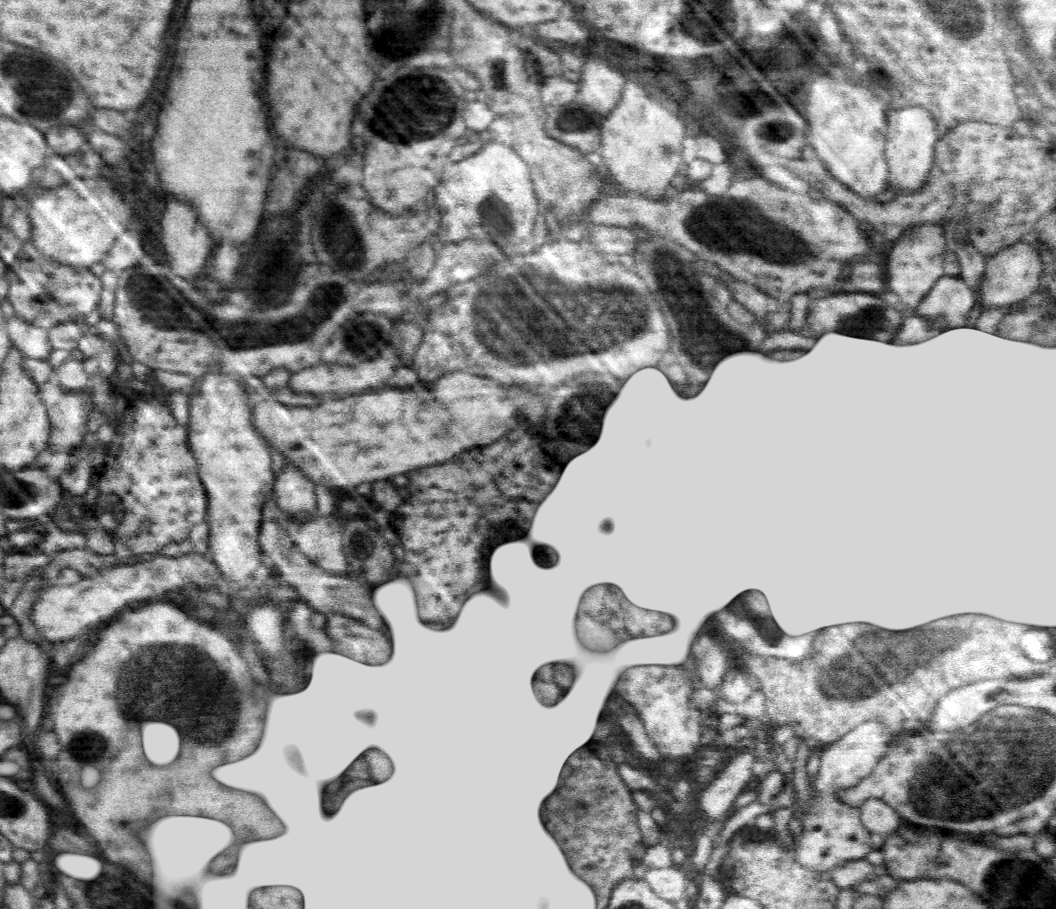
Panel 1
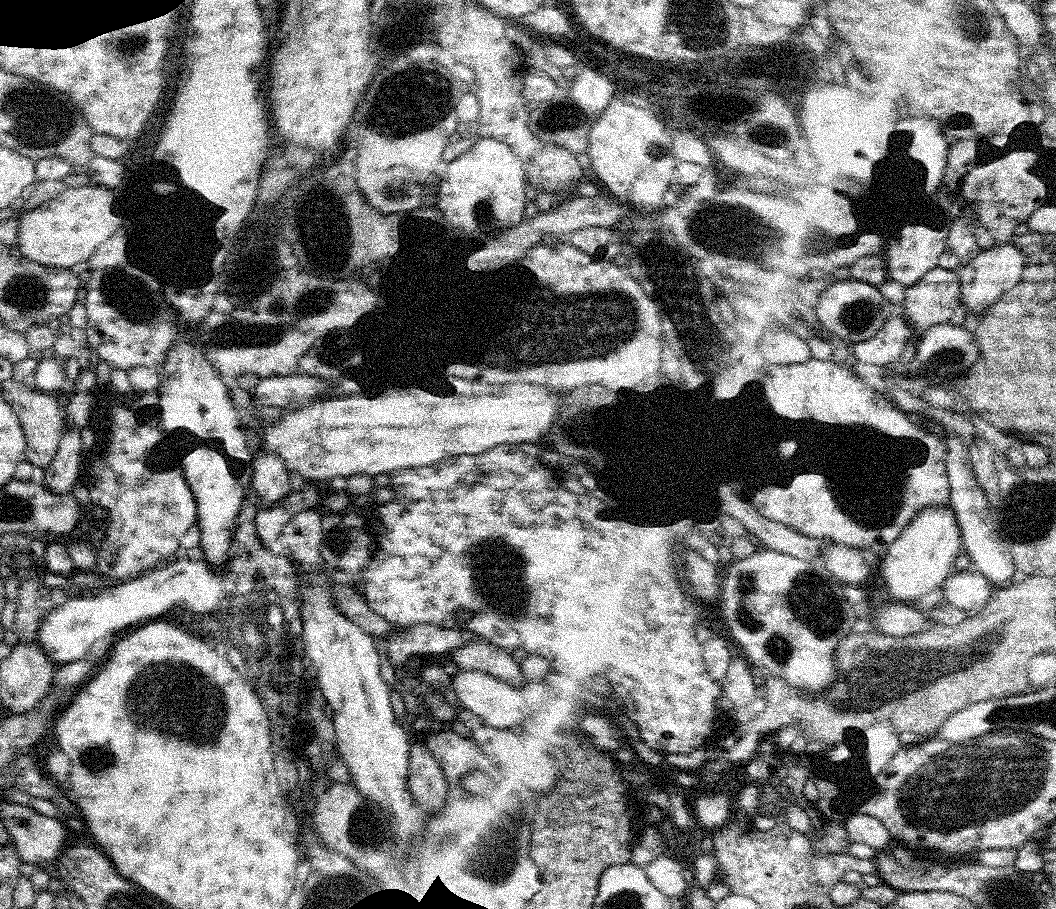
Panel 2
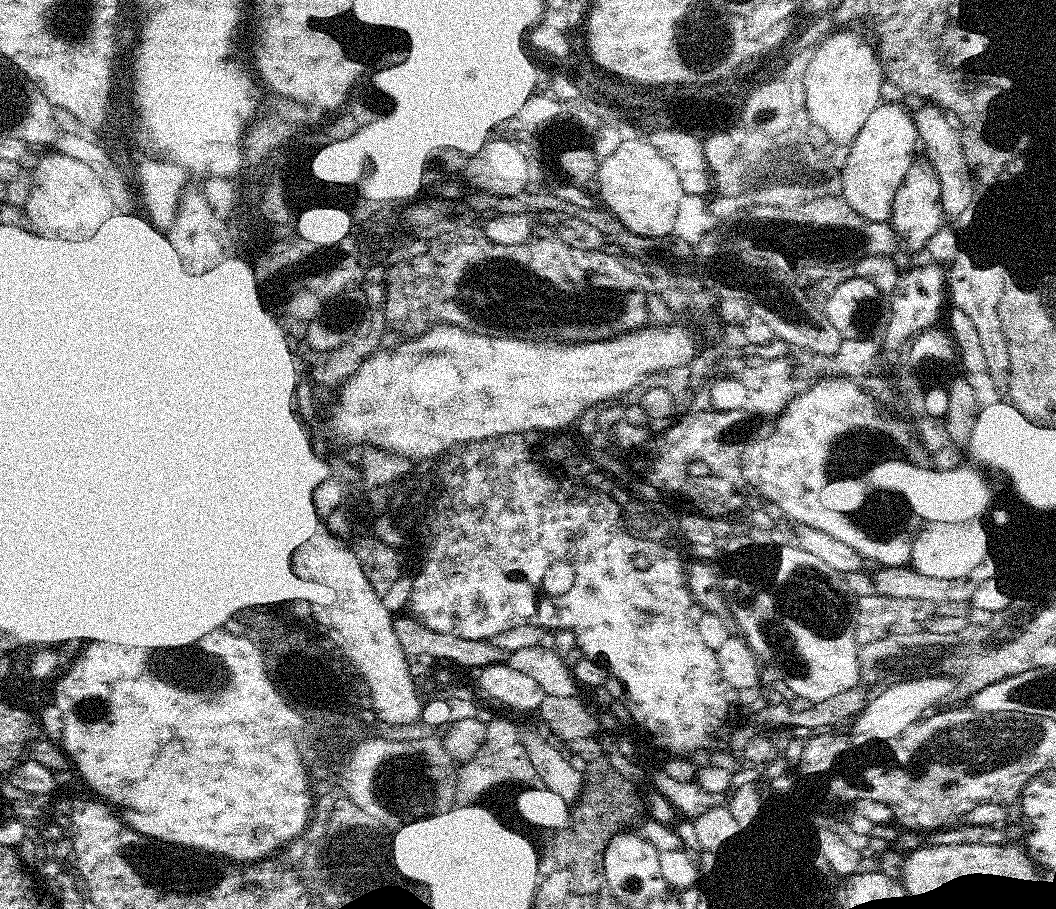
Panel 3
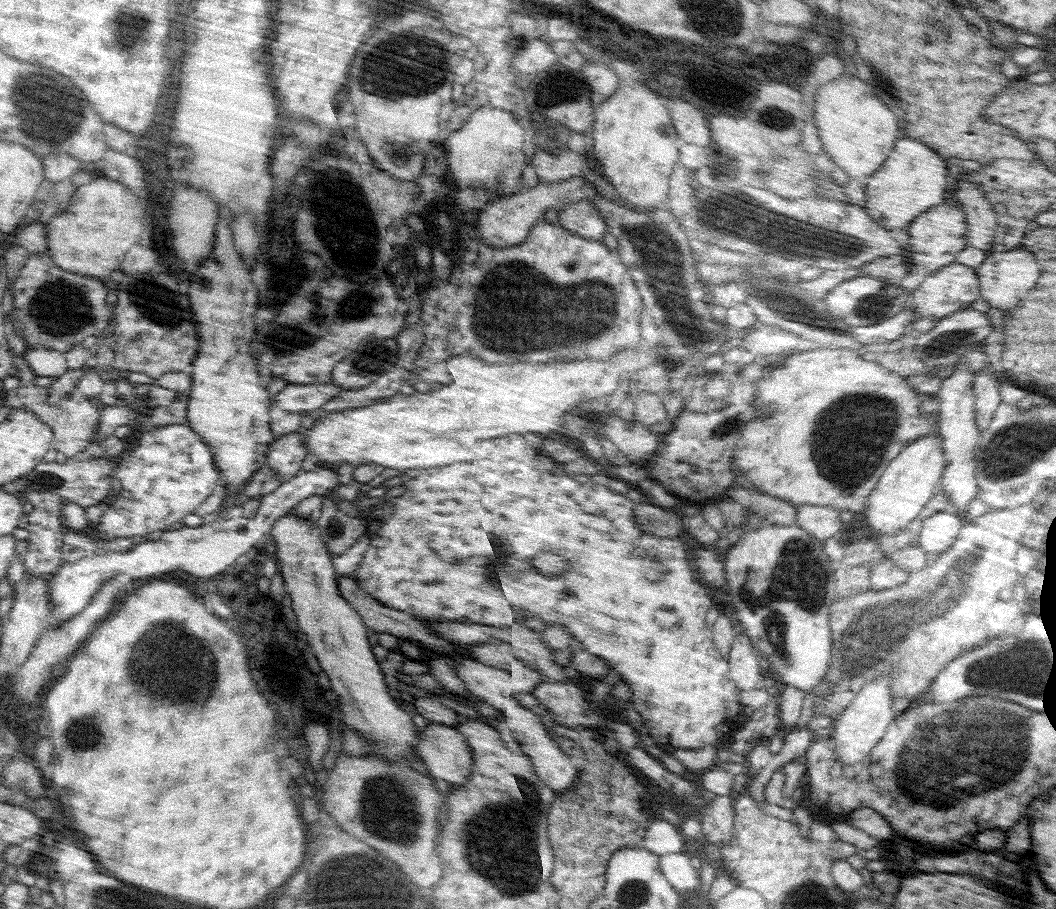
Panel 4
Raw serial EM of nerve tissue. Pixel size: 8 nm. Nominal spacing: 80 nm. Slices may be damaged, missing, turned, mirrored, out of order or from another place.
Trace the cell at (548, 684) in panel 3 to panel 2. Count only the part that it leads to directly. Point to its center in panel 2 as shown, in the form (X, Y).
(478, 655)

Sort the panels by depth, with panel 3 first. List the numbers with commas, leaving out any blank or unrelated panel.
3, 4, 2, 1

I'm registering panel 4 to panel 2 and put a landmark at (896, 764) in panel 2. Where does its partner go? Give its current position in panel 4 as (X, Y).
(885, 741)

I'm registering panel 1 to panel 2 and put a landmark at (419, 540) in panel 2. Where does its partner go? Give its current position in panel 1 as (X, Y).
(440, 543)

